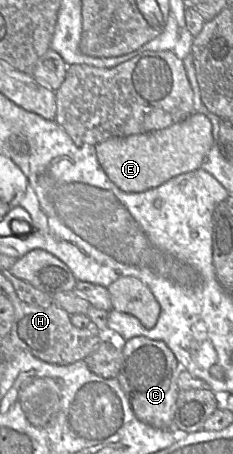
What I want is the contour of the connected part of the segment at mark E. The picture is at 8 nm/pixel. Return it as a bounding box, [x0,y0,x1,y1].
[95,113,212,193]

